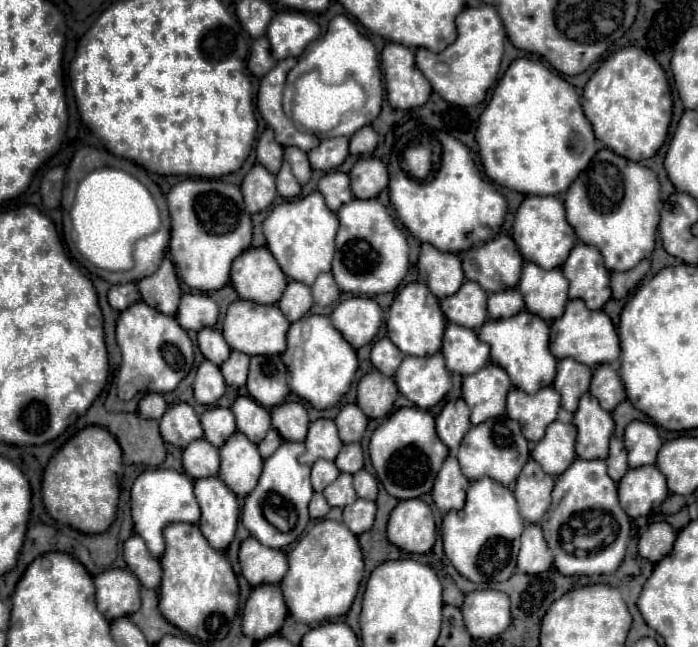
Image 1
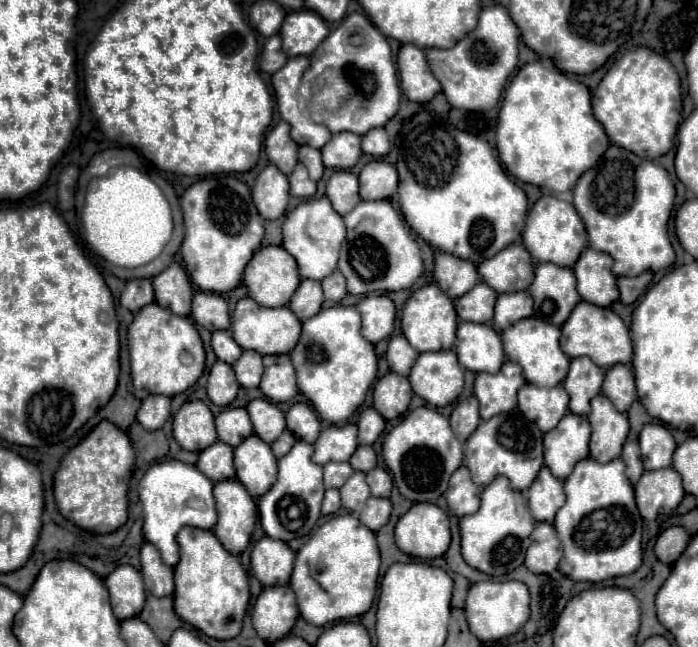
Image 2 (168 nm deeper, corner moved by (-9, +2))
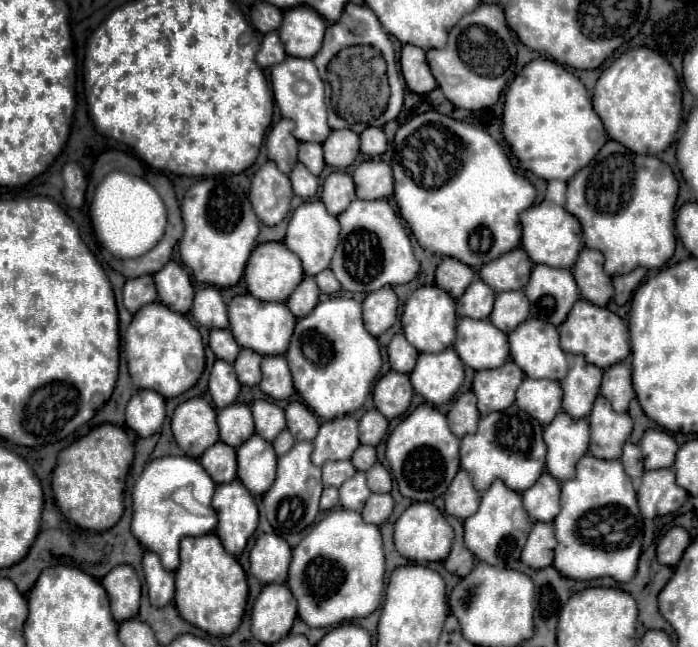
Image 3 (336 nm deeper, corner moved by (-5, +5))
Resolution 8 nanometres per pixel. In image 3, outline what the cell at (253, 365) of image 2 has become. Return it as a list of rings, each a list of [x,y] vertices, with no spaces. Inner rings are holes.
[[[241,348],[237,360],[233,362],[233,368],[235,368],[241,384],[255,386],[255,384],[259,384],[259,378],[263,376],[261,374],[261,354],[255,354],[253,350]]]

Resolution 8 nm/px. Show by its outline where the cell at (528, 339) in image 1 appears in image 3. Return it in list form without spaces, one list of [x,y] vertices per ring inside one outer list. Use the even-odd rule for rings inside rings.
[[[529,318],[521,322],[509,336],[511,358],[519,364],[527,378],[547,378],[547,380],[563,380],[567,376],[567,354],[559,346],[559,332],[551,322],[539,322],[539,318]]]

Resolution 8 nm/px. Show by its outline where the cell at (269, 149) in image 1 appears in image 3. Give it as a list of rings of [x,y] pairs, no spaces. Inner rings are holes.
[[[279,120],[267,134],[265,146],[267,156],[273,160],[283,174],[289,174],[297,162],[297,146],[299,142],[293,138],[293,122],[291,120]]]

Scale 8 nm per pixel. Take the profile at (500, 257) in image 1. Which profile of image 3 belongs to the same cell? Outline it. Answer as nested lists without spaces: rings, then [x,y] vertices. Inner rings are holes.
[[[515,248],[487,262],[479,270],[479,276],[495,292],[523,290],[523,286],[527,284],[527,278],[531,276],[531,268],[533,268],[533,262],[527,258],[527,252],[521,248]]]

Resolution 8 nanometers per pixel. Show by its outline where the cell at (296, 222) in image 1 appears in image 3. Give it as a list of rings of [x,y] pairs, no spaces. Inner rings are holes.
[[[315,200],[315,202],[301,204],[293,212],[293,216],[291,216],[289,224],[287,224],[287,234],[285,234],[283,244],[301,258],[305,276],[317,276],[319,272],[329,268],[333,252],[335,252],[335,246],[337,246],[337,236],[339,236],[337,218],[327,212],[327,208],[323,206],[321,200]]]

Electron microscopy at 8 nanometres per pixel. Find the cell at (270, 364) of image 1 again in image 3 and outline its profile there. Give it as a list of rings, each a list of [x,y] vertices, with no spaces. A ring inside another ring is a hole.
[[[283,354],[277,356],[263,356],[263,380],[259,388],[273,400],[285,400],[289,398],[295,388],[293,388],[293,378],[291,370],[287,366],[287,360]]]

